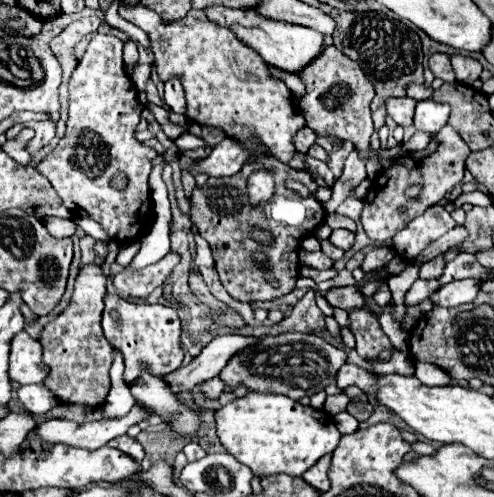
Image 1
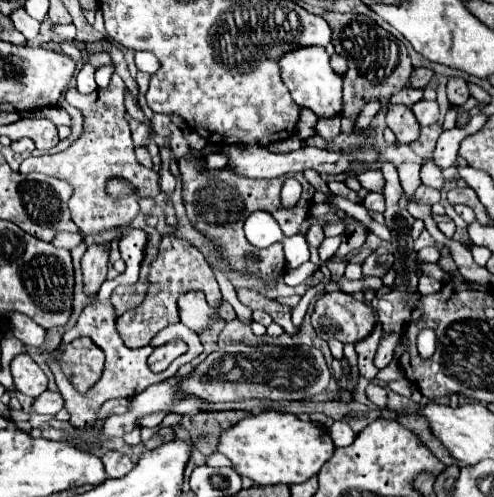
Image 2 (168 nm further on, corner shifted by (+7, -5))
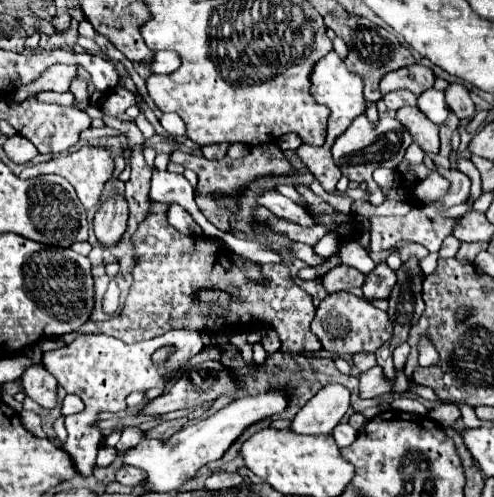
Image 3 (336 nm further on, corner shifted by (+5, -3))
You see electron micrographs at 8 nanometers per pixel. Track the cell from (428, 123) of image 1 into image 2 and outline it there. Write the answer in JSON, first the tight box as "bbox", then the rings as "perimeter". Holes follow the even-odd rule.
{"bbox":[411,99,439,127],"perimeter":[[[423,99],[423,101],[415,103],[411,109],[413,109],[417,121],[421,123],[421,127],[433,125],[439,119],[439,105],[437,105],[437,101],[425,101]]]}

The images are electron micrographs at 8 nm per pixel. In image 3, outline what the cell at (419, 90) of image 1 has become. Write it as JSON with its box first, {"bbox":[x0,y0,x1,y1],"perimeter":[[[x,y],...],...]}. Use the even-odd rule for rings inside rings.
{"bbox":[383,91,417,111],"perimeter":[[[391,91],[391,93],[387,93],[385,97],[383,97],[383,101],[385,101],[385,105],[389,107],[389,109],[393,109],[393,111],[397,111],[397,109],[401,109],[401,107],[405,107],[405,105],[415,105],[417,103],[417,95],[413,95],[411,91]]]}

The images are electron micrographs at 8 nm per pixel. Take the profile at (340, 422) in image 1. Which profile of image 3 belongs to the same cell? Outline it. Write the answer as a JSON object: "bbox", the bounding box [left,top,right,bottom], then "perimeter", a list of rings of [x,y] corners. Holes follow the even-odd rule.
{"bbox":[333,423,357,447],"perimeter":[[[339,423],[333,429],[333,437],[335,437],[339,447],[347,447],[347,445],[351,445],[357,439],[357,431],[349,423]]]}

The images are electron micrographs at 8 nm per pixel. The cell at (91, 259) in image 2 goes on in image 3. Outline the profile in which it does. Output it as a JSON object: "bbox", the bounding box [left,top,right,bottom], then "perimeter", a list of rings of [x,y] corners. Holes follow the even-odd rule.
{"bbox":[93,195,129,249],"perimeter":[[[115,195],[109,197],[105,203],[101,203],[101,207],[95,213],[93,225],[95,225],[95,237],[105,249],[111,249],[119,243],[121,235],[127,229],[127,217],[129,209],[125,197]]]}

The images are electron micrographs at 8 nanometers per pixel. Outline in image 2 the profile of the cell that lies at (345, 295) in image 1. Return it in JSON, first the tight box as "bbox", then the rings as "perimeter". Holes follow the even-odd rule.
{"bbox":[311,291,377,345],"perimeter":[[[327,291],[317,299],[311,323],[323,341],[337,339],[355,345],[375,329],[377,313],[367,303],[353,299],[353,295]]]}

